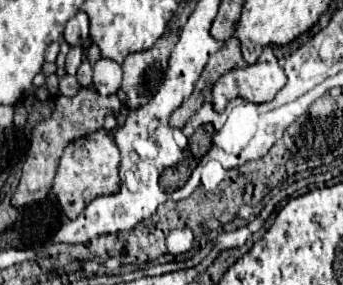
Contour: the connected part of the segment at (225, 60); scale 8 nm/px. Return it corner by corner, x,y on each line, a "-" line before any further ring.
235,37
227,39
223,43
223,47
211,55
209,63
205,65
203,73
201,73
201,81
207,85
213,85
221,75
225,75
231,69
237,67
245,67
245,61
241,57
241,49
239,49
239,41

